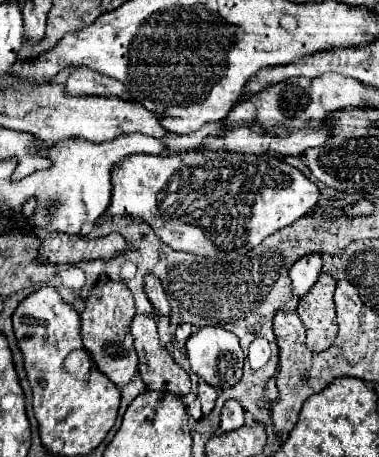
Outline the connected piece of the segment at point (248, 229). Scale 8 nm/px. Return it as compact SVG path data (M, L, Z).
M183 151L183 155L171 153L171 155L159 155L159 157L155 157L155 155L131 155L131 157L125 157L119 165L113 167L111 185L113 185L111 201L109 201L107 211L105 211L107 217L123 215L123 217L133 217L133 219L143 219L145 223L151 225L155 235L165 245L169 245L171 249L185 251L185 253L195 253L195 255L201 255L201 257L219 257L219 259L225 259L225 261L231 261L231 259L237 259L237 257L249 253L265 237L273 235L275 231L279 231L279 229L283 229L283 227L287 227L291 223L295 223L297 219L307 215L319 203L319 187L313 181L309 181L299 169L287 165L283 159L277 159L275 155L269 155L269 153L267 155L245 155L245 153L227 153L227 151L203 151L203 153Z

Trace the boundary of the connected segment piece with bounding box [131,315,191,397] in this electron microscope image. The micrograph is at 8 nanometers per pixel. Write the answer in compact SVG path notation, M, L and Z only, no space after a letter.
M135 315L131 321L131 335L133 335L133 345L139 355L139 375L149 391L169 391L177 397L183 397L191 391L191 381L187 371L183 371L173 357L167 353L167 349L161 347L159 335L157 335L157 325L153 315Z

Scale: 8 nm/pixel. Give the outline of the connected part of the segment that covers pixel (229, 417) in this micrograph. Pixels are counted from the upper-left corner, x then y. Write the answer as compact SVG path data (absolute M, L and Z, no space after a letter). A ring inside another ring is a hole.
M227 401L221 411L221 429L223 431L235 431L243 427L243 407L239 401Z

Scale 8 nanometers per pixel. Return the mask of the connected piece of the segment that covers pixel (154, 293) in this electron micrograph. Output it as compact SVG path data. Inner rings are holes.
M147 275L145 277L145 295L151 301L151 305L155 307L157 315L169 317L171 307L169 307L167 295L165 295L165 291L163 291L163 287L161 287L161 283L159 283L159 279L155 275Z

